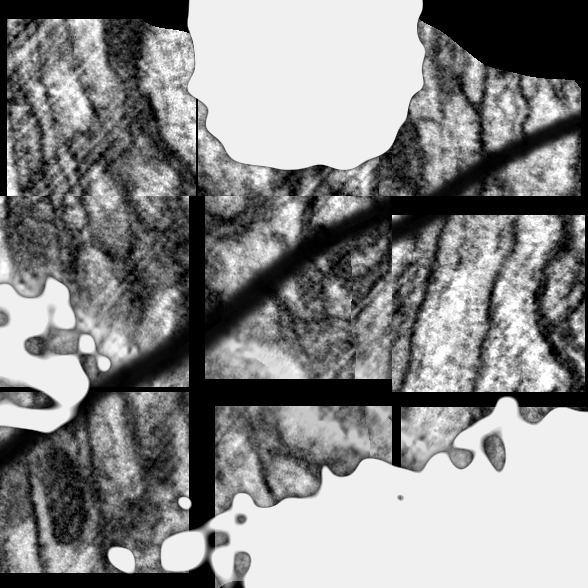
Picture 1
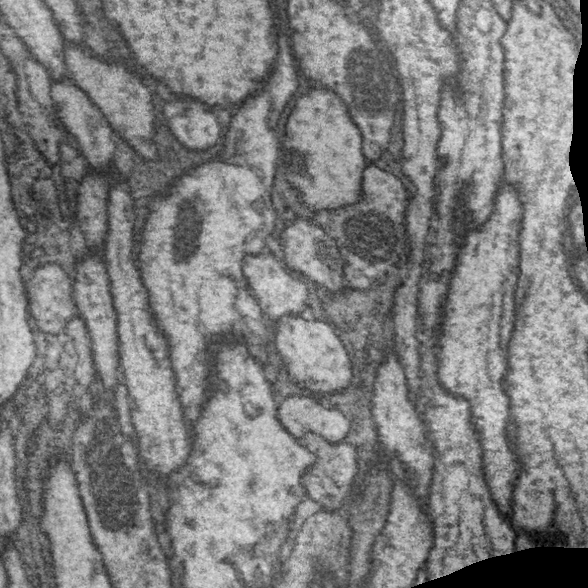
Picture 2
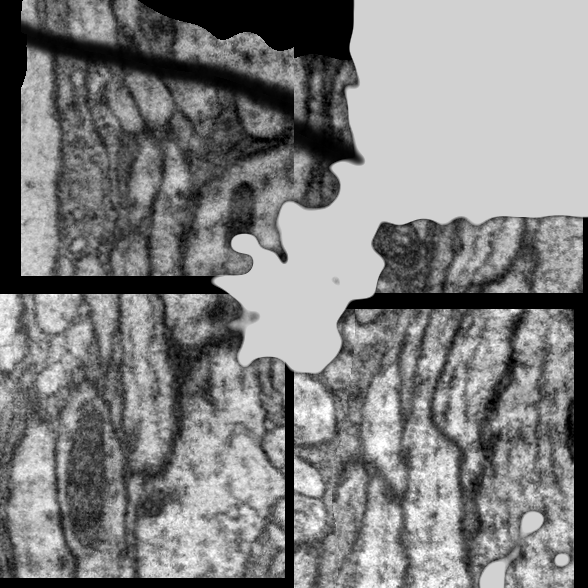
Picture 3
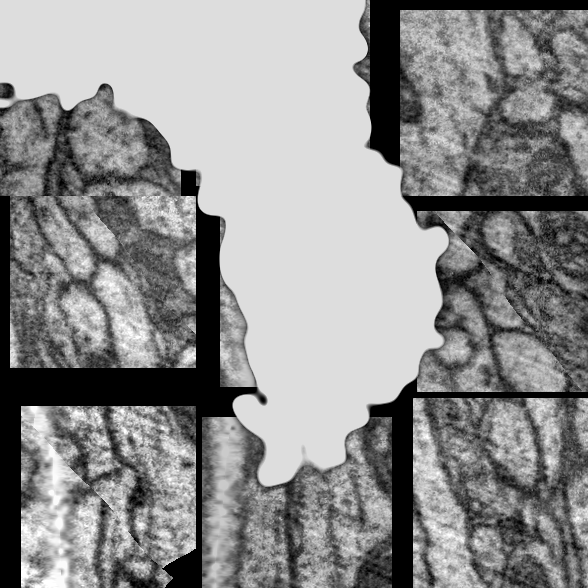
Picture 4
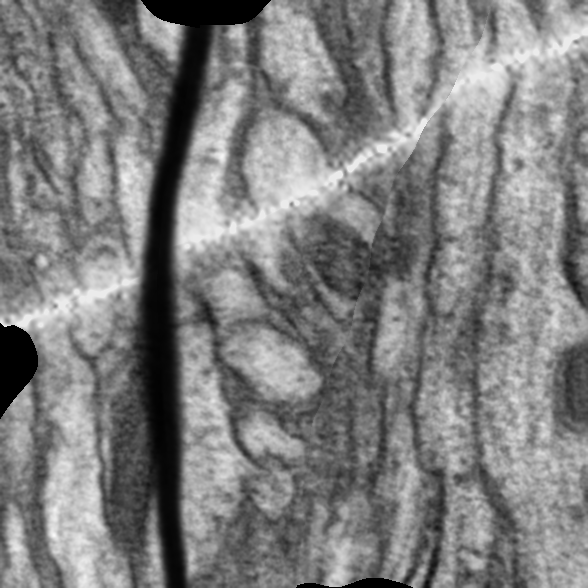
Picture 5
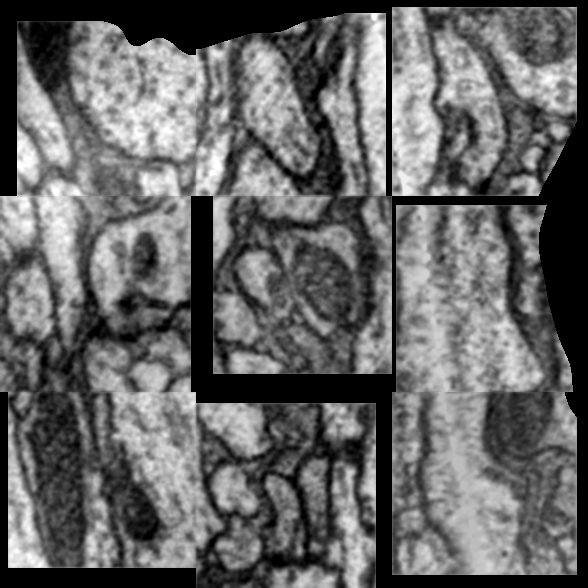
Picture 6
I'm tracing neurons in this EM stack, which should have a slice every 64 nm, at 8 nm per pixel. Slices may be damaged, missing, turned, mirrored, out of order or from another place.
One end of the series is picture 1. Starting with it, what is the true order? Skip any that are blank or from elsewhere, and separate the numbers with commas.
1, 2, 3, 5, 6, 4

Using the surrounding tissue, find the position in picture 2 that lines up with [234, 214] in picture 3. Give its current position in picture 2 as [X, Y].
[181, 215]

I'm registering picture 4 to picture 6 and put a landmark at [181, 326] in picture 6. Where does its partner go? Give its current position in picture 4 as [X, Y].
[475, 299]

